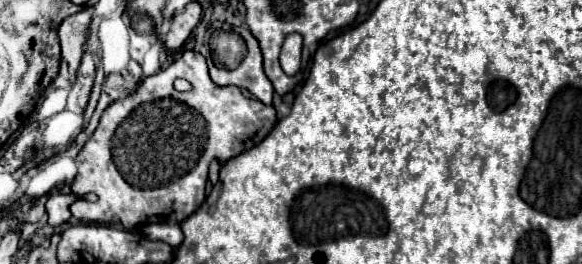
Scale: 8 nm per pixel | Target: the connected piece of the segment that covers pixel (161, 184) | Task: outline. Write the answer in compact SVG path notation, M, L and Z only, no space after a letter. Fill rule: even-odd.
M185 50L181 58L177 58L169 68L145 78L137 92L133 96L127 96L125 100L117 100L113 102L111 106L107 106L107 110L103 112L101 120L99 120L99 126L97 130L93 132L93 136L89 136L89 140L85 142L85 146L81 148L79 156L77 156L77 176L75 180L71 182L71 194L77 196L77 200L71 204L71 214L79 220L93 220L93 222L101 222L101 224L107 224L107 222L113 222L113 220L119 220L125 228L137 228L139 224L151 224L151 222L167 222L167 218L175 218L177 222L183 222L187 216L191 216L205 200L205 186L207 186L207 168L211 164L213 158L219 158L221 162L227 162L229 158L253 148L257 144L257 134L259 134L259 142L271 132L271 128L277 124L277 118L275 118L275 108L273 106L265 106L261 104L259 100L255 98L245 98L241 94L241 90L237 86L225 86L225 88L219 88L211 82L209 78L209 70L207 70L207 64L205 64L205 58L193 50ZM175 78L187 78L191 84L193 84L193 90L191 92L177 92L173 88L173 80ZM85 194L97 194L97 202L89 202L85 200L83 196Z

